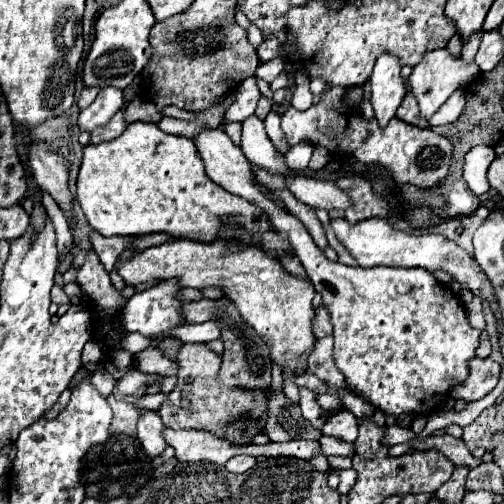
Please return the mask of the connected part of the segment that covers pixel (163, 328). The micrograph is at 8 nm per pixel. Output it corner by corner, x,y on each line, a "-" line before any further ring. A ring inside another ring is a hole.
166,280
134,294
120,312
124,330
154,336
180,326
182,300
178,292
180,286
176,280

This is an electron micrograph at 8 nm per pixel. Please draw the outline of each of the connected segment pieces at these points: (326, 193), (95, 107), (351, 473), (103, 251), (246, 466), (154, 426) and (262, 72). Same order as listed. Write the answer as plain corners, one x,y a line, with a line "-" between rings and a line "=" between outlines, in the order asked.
304,176
290,178
290,192
304,204
320,210
346,210
352,206
352,200
330,180
314,180
=
104,88
100,90
98,98
80,112
78,128
92,132
98,126
104,126
120,108
124,106
122,90
118,88
=
329,468
328,473
336,473
340,478
340,483
337,491
340,495
347,495
355,484
357,474
356,471
351,468
348,470
337,470
=
92,232
92,234
90,234
90,240
92,240
92,244
94,244
94,252
98,254
102,266
104,266
106,272
110,274
110,270
114,268
118,256
126,250
126,246
128,246
128,242
130,242
132,238
122,238
122,236
120,236
120,238
118,238
118,236
106,238
106,236
100,236
98,232
=
234,456
234,458
230,458
226,462
226,468
228,468
228,472
242,474
242,472
250,470
254,464
256,464
256,458
254,456
=
144,410
138,418
138,440
142,442
146,454
154,460
160,456
160,452
166,448
166,442
162,438
162,420
156,410
=
274,58
270,62
262,62
256,70
256,78
262,78
266,82
272,82
280,72
284,70
284,62
280,58

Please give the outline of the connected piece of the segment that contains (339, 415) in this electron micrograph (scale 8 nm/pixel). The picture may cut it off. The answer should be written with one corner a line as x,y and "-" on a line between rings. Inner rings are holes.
344,408
326,420
322,432
326,436
334,436
334,438
344,440
344,442
354,442
358,436
358,420
350,410

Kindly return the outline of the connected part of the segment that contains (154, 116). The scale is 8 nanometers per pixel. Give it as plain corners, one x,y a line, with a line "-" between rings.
136,98
132,102
126,104
124,108
124,122
126,124
132,124
132,122
158,122
162,118
162,114
156,110
156,106
150,102
150,100
142,100
142,98

